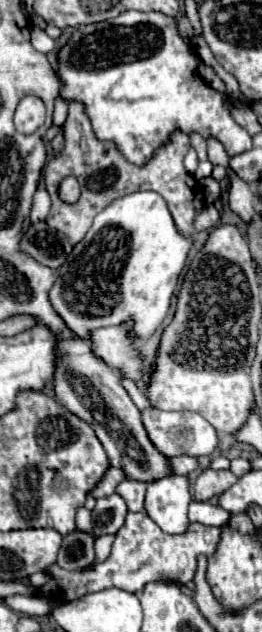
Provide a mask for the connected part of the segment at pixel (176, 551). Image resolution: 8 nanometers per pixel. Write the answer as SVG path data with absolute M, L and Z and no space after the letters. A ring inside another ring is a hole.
M128 512L124 526L114 538L112 554L106 562L78 572L64 572L60 570L60 566L54 564L48 572L58 580L64 600L76 600L88 592L98 592L112 586L128 592L140 592L148 582L158 580L174 580L188 584L194 580L198 558L200 556L208 558L216 552L222 528L224 526L204 526L198 522L190 522L184 534L166 534L156 526L156 522L148 518L146 512Z

